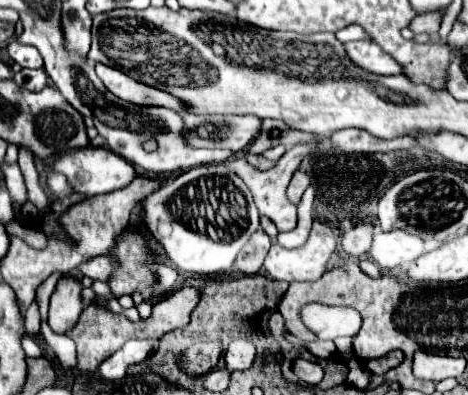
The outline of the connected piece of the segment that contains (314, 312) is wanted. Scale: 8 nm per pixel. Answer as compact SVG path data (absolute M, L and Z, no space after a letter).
M305 304L301 308L301 320L319 340L335 340L339 336L353 336L361 328L361 316L357 312L349 312L343 308L345 306Z

